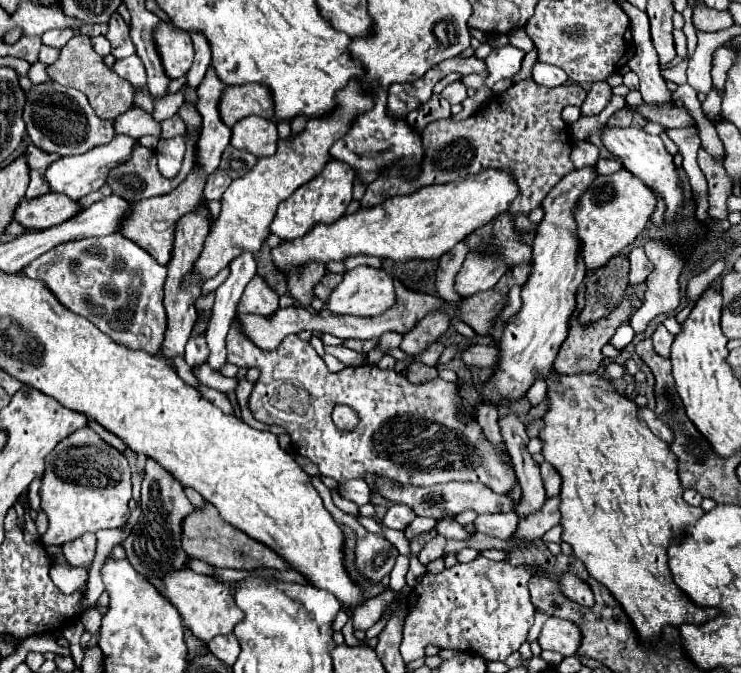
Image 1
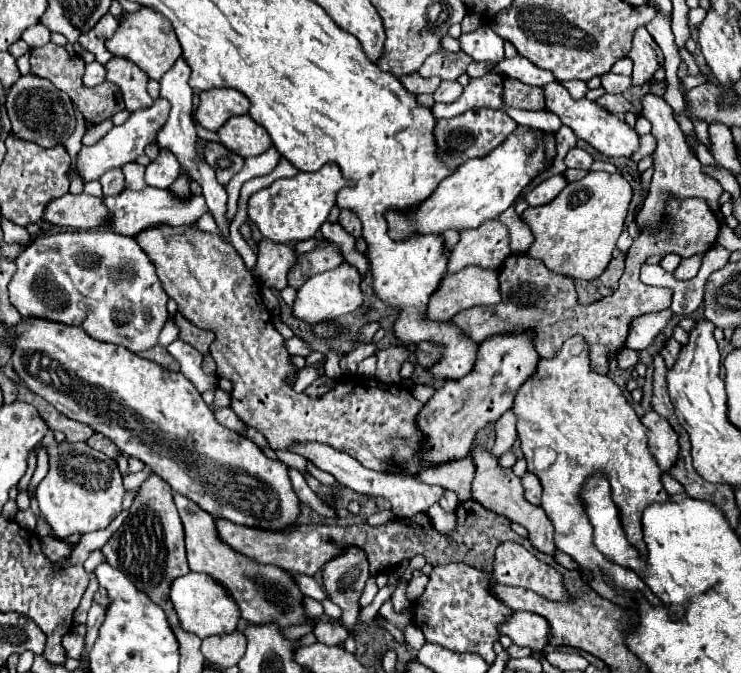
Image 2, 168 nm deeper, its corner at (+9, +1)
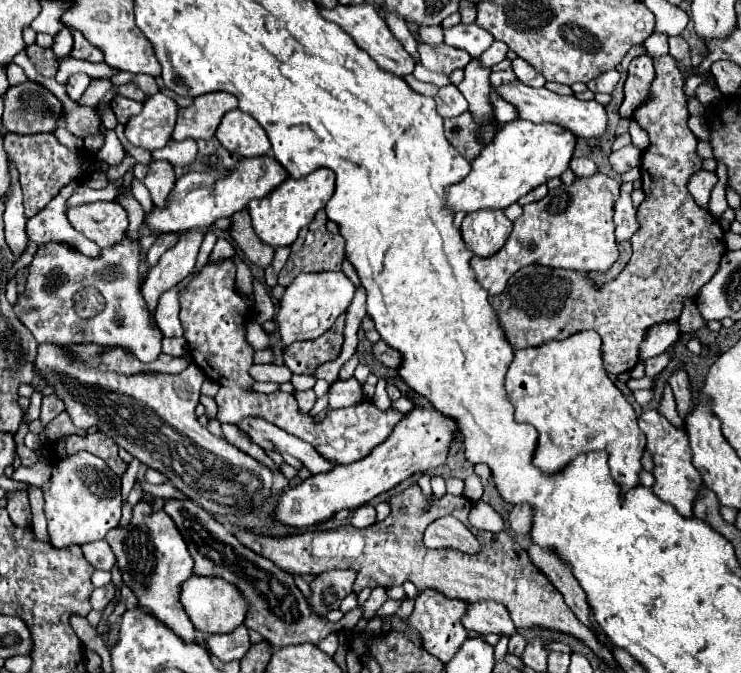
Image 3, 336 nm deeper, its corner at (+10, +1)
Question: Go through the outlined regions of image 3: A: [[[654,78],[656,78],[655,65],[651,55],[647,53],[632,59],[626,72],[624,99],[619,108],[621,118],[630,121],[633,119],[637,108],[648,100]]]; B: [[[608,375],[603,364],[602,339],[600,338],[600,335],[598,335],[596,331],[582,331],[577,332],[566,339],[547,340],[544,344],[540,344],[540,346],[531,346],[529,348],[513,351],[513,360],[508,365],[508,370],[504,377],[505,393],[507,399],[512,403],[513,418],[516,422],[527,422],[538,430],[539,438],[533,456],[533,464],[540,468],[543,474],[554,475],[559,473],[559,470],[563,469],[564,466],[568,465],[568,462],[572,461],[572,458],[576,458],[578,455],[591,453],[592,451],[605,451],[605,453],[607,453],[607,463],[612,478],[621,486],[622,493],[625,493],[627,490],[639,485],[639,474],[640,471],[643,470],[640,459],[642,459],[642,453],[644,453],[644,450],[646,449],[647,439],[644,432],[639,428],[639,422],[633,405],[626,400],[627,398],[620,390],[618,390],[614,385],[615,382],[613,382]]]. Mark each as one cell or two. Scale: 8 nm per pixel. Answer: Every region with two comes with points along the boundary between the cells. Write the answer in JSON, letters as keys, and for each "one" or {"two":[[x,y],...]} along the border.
{"A":"one","B":"one"}

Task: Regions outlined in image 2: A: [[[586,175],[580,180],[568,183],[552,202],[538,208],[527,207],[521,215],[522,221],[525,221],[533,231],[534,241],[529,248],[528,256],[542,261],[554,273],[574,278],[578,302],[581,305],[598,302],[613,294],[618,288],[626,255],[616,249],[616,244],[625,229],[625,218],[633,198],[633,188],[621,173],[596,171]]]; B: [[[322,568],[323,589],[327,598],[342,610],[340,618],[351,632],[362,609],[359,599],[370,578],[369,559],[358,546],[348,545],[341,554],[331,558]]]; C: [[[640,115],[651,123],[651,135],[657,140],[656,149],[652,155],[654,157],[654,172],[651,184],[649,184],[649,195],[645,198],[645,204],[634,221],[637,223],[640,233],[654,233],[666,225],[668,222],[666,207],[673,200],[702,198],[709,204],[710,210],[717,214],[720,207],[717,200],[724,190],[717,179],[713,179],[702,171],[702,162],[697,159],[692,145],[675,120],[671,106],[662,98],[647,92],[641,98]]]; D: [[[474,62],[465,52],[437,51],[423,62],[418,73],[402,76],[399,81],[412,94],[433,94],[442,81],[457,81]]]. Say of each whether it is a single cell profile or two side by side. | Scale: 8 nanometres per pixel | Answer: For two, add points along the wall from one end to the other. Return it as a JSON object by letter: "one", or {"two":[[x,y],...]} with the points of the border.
{"A":{"two":[[615,248],[611,252],[607,265],[598,276],[592,279],[574,279]]},"B":"one","C":"one","D":{"two":[[417,73],[423,77],[437,76],[441,81]]}}

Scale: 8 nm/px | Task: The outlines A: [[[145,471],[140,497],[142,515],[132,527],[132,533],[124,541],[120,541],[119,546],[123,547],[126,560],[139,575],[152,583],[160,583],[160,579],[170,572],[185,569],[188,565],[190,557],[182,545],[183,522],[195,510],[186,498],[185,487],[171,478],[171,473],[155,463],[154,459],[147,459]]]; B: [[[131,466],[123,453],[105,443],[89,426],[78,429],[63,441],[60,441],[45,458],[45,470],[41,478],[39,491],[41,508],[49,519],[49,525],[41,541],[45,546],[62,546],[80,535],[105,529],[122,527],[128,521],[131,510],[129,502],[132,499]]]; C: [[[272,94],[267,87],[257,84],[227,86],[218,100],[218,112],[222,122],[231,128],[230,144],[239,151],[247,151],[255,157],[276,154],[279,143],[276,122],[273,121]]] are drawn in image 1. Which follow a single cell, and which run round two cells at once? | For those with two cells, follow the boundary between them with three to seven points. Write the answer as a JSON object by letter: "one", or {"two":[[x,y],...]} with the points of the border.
{"A":"one","B":"one","C":{"two":[[272,120],[257,114],[250,114],[238,120],[231,128]]}}

